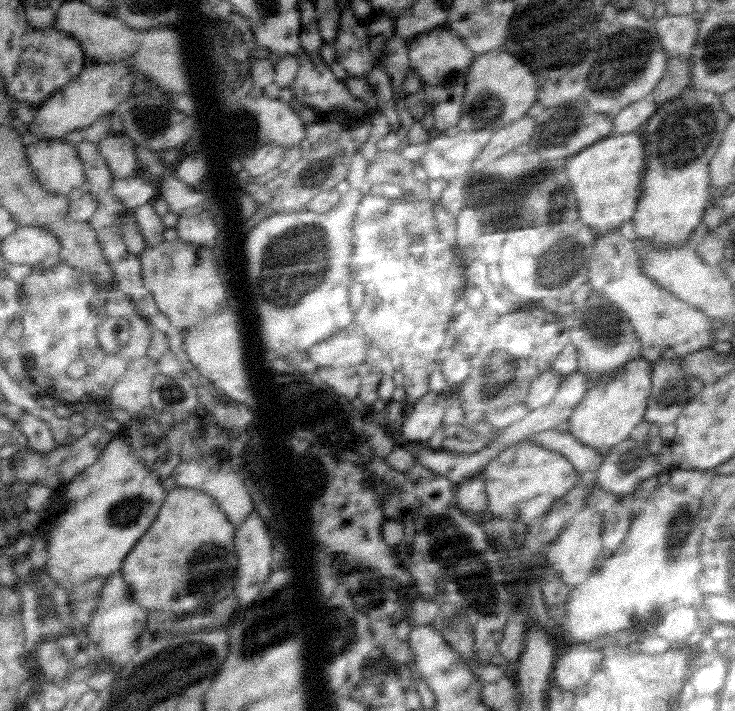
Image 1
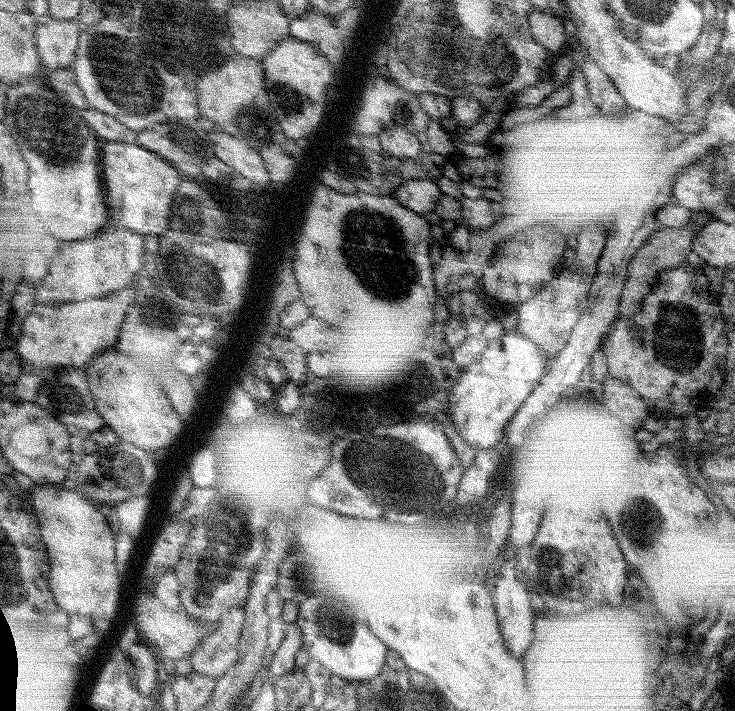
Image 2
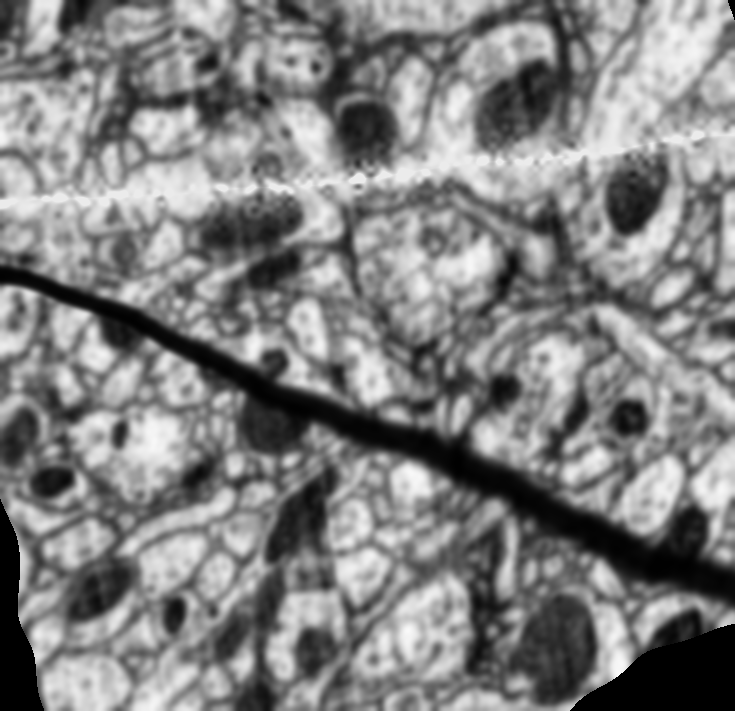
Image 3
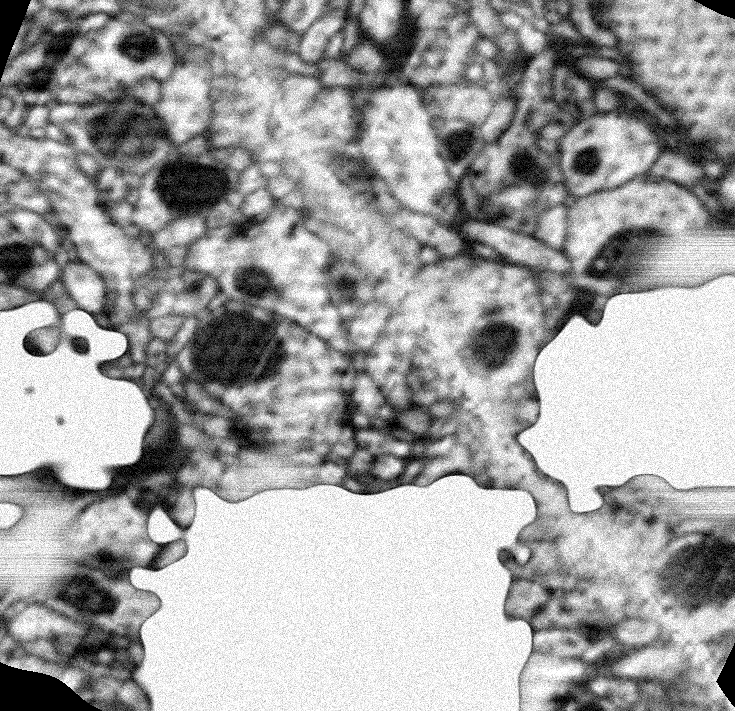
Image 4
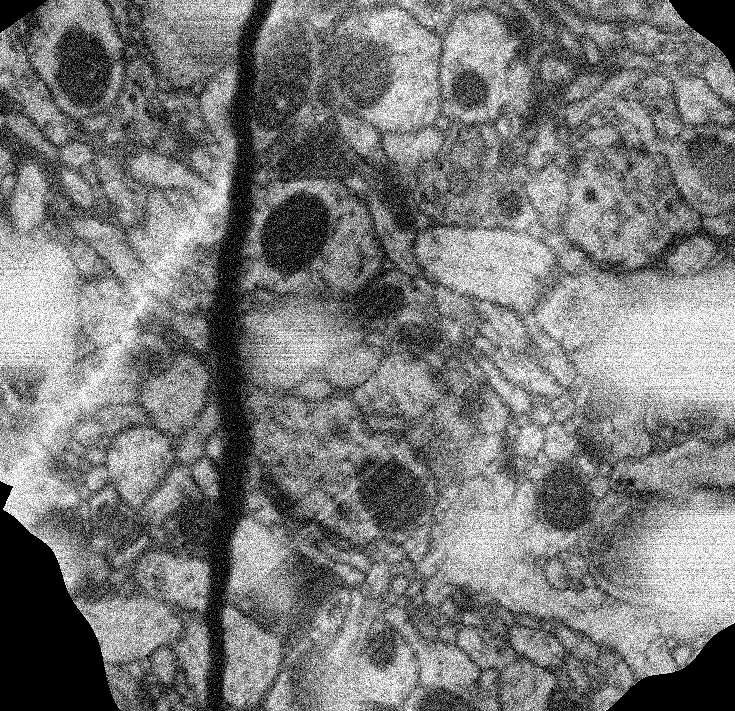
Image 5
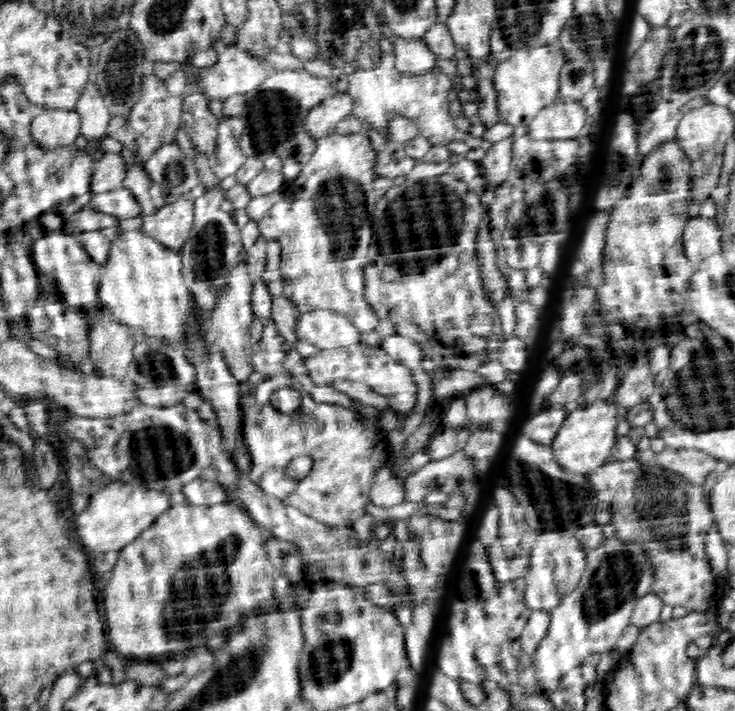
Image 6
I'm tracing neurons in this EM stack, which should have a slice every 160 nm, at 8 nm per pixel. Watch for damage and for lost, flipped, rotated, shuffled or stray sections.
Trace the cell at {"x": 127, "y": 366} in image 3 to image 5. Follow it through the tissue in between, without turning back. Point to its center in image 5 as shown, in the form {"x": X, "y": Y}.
{"x": 523, "y": 508}

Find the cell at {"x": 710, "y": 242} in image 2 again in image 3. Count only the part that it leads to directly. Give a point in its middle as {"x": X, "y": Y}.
{"x": 169, "y": 131}

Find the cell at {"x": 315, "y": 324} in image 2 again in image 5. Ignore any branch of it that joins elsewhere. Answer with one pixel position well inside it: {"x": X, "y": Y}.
{"x": 355, "y": 365}

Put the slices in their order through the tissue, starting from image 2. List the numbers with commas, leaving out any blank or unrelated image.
2, 1, 5, 4, 6, 3

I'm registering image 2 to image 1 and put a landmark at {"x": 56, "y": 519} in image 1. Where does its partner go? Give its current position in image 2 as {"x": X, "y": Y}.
{"x": 692, "y": 519}

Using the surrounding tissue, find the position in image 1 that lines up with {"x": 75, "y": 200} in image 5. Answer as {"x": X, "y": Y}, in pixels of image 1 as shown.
{"x": 519, "y": 663}

